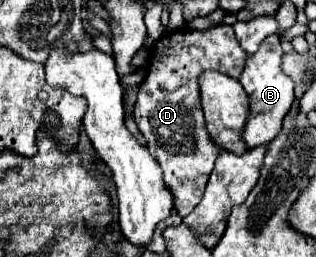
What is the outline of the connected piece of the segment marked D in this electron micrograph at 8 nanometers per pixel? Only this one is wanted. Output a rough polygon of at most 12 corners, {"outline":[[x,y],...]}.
{"outline":[[226,24],[154,44],[134,122],[180,216],[222,152],[204,128],[198,76],[238,78]]}

